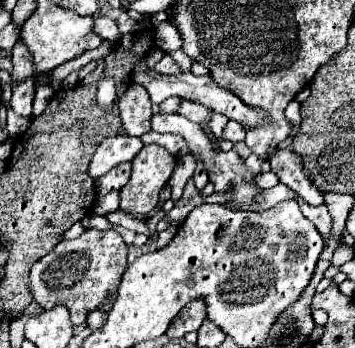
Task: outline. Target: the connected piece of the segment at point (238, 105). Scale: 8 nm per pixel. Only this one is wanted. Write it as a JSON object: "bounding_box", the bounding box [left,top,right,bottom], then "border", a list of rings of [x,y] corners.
{"bounding_box":[132,57,264,129],"border":[[[142,57],[140,61],[134,63],[134,69],[132,69],[132,81],[146,87],[146,91],[150,93],[150,99],[152,103],[162,103],[164,99],[168,97],[182,97],[182,99],[188,99],[188,101],[196,101],[204,107],[208,107],[210,111],[214,113],[220,113],[228,119],[234,119],[238,121],[244,129],[252,129],[254,125],[258,125],[258,121],[264,117],[264,113],[260,109],[250,109],[248,105],[244,105],[234,93],[230,93],[228,89],[222,89],[210,75],[204,75],[204,77],[196,77],[192,73],[180,73],[180,75],[162,75],[162,73],[156,73],[154,69],[148,67],[146,63],[146,57]]]}

